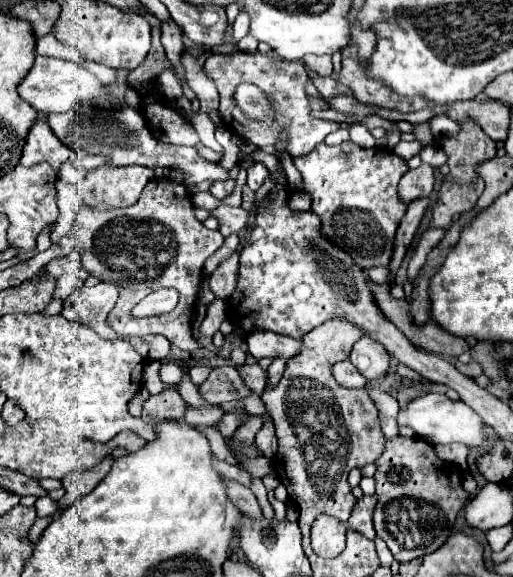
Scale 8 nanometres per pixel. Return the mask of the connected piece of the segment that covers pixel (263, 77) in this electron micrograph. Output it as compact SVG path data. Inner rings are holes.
M246 52L216 54L216 56L210 56L206 60L204 72L214 80L218 89L219 112L222 114L224 124L228 126L228 130L238 134L238 138L242 138L244 142L250 142L250 144L260 148L275 145L280 138L280 134L284 131L284 134L288 134L288 142L286 142L288 148L286 150L290 152L290 156L304 156L304 154L312 152L314 146L320 144L330 132L340 128L338 122L320 120L320 118L310 116L310 100L308 100L308 94L306 94L308 70L302 62L274 60L274 58L264 56L260 52L254 52L254 54L246 54ZM240 82L252 82L258 88L262 88L274 100L276 112L270 118L266 118L264 122L248 122L248 118L244 118L244 114L240 114L240 110L236 110L236 106L232 102L234 88Z

